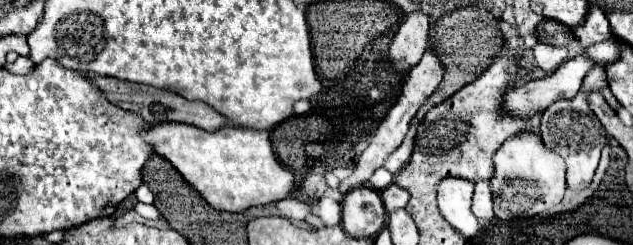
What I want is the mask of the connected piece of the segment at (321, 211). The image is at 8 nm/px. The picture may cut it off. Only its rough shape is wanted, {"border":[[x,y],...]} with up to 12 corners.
{"border":[[329,197],[311,203],[325,225],[339,225],[341,207]]}

